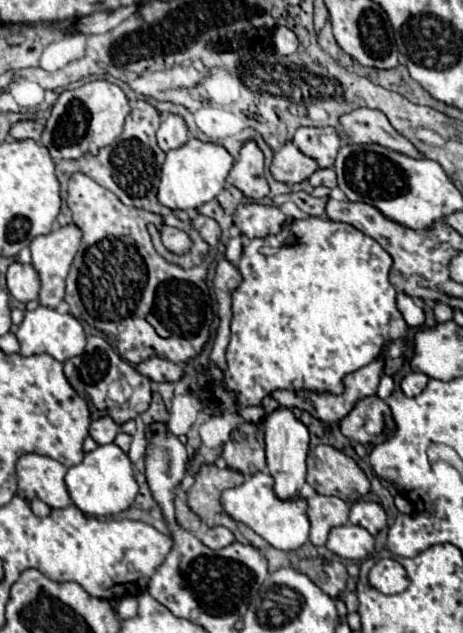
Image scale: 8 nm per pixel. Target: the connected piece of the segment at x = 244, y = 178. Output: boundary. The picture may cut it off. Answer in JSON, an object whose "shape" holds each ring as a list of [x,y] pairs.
{"shape":[[[245,143],[239,159],[231,169],[235,187],[243,191],[247,199],[261,201],[269,195],[267,179],[263,177],[263,153],[255,143]]]}

